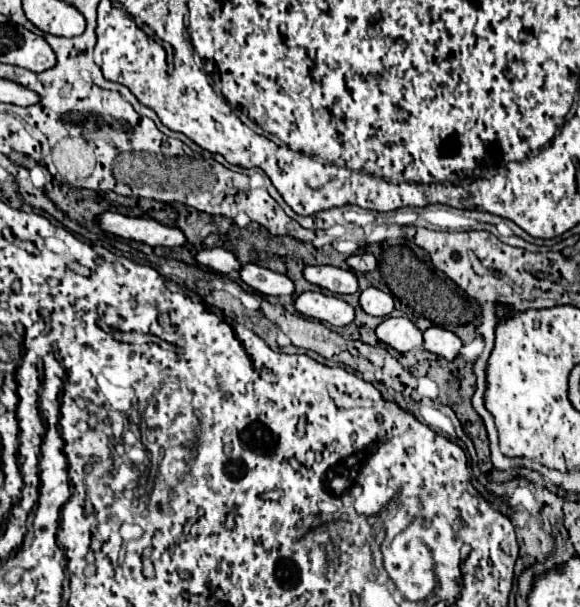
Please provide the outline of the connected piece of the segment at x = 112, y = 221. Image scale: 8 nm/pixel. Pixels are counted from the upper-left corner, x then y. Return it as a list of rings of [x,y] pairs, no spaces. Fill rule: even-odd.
[[[105,212],[99,216],[99,226],[105,232],[111,232],[111,234],[127,238],[127,240],[137,240],[137,242],[143,242],[149,246],[173,248],[173,246],[187,244],[187,238],[179,228],[159,224],[157,220],[151,220],[151,218],[131,218],[131,216],[123,216],[123,214]]]

